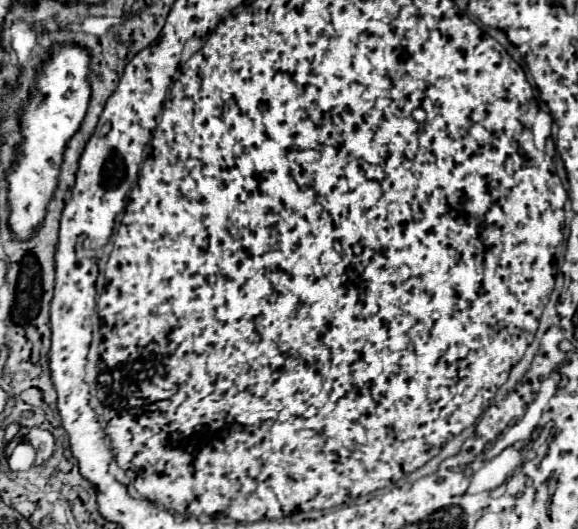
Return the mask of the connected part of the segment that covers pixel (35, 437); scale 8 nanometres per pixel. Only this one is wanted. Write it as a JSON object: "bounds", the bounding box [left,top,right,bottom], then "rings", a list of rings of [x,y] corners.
{"bounds":[27,429,55,465],"rings":[[[31,429],[27,433],[27,441],[33,445],[35,449],[35,465],[43,465],[45,461],[51,459],[51,455],[55,453],[55,437],[51,431],[45,429]]]}

